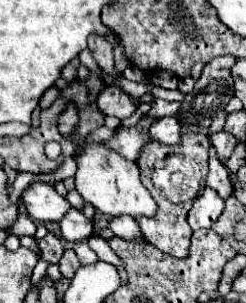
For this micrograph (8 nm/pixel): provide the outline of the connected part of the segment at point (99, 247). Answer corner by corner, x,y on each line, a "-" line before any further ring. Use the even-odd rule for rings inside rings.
91,237
87,243
89,243
89,245
91,245
91,249
97,253
97,257
99,257
99,259
109,261
111,265
115,265
115,259
119,259
119,255
117,255
117,253
113,253
113,251
109,249
109,243
107,243
103,237

